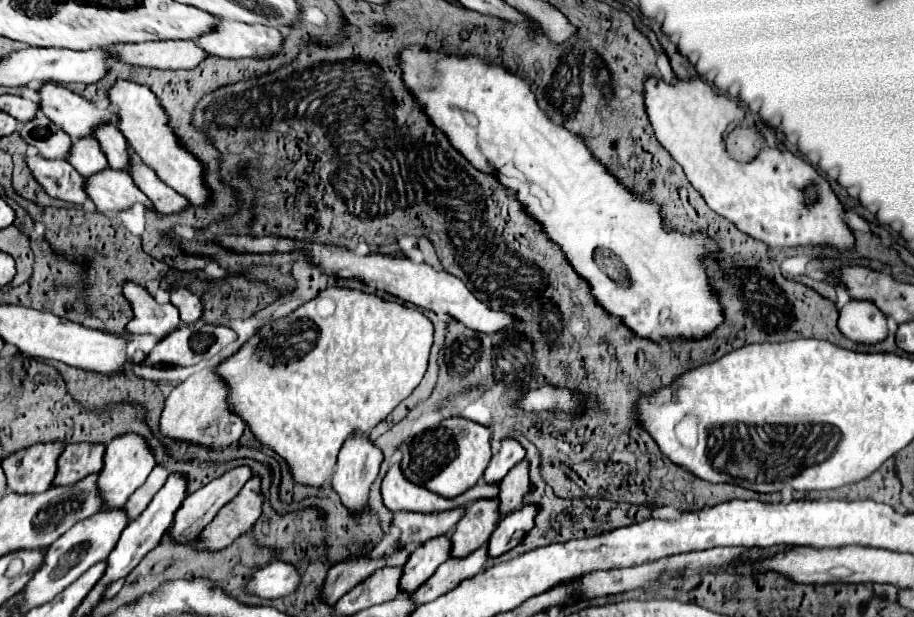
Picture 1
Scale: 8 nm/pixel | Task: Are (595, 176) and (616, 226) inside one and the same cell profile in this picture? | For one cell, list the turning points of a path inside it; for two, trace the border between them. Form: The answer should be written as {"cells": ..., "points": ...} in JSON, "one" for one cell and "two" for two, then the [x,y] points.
{"cells":"one","points":[[620,219]]}

